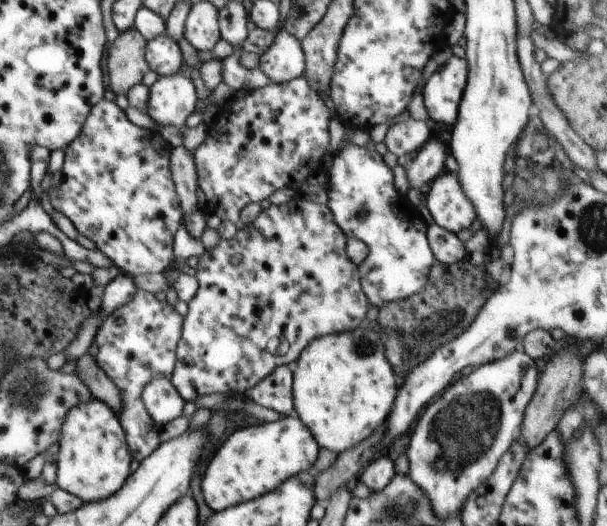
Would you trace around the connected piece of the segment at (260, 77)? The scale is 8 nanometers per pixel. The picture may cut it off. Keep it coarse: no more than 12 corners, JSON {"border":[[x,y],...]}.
{"border":[[243,48],[222,60],[222,79],[236,91],[272,83],[260,69],[239,63]]}

